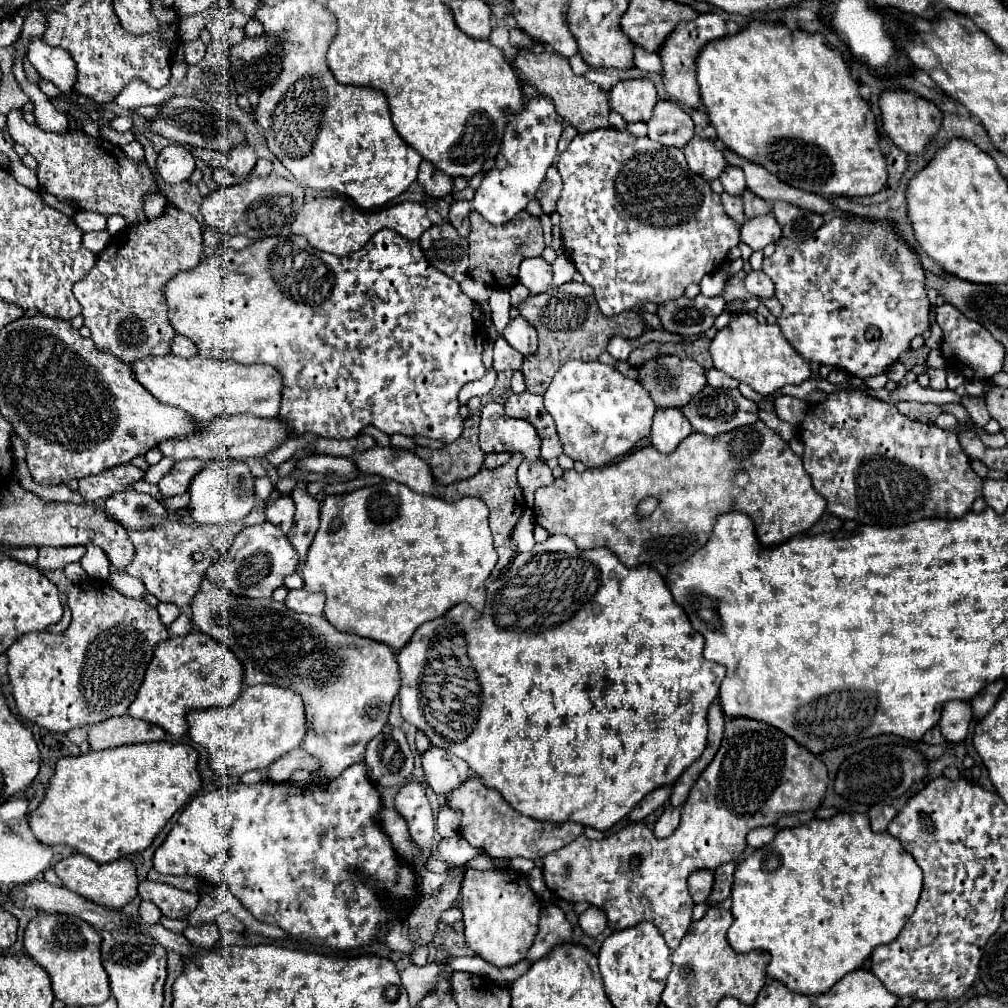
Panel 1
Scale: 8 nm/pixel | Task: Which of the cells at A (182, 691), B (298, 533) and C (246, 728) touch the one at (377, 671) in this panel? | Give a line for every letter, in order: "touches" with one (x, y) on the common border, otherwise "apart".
A: touches (227, 649)
B: apart
C: touches (293, 691)

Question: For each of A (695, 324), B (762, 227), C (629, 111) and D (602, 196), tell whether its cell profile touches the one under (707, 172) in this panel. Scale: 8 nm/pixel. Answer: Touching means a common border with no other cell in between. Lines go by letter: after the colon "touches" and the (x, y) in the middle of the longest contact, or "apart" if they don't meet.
A: apart
B: apart
C: apart
D: touches (691, 169)

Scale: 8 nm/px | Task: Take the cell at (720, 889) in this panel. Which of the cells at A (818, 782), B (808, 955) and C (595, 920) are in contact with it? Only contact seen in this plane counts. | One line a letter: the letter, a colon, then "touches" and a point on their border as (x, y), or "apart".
A: touches (724, 863)
B: touches (733, 878)
C: apart

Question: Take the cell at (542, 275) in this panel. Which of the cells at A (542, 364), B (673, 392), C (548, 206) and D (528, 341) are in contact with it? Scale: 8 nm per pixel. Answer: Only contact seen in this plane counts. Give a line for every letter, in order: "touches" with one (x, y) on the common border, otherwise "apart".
A: touches (540, 293)
B: apart
C: apart
D: apart

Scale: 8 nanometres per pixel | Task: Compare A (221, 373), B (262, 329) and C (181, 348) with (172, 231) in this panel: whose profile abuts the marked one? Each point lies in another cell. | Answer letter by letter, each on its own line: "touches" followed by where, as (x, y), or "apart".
A: touches (148, 355)
B: touches (163, 293)
C: touches (168, 342)

